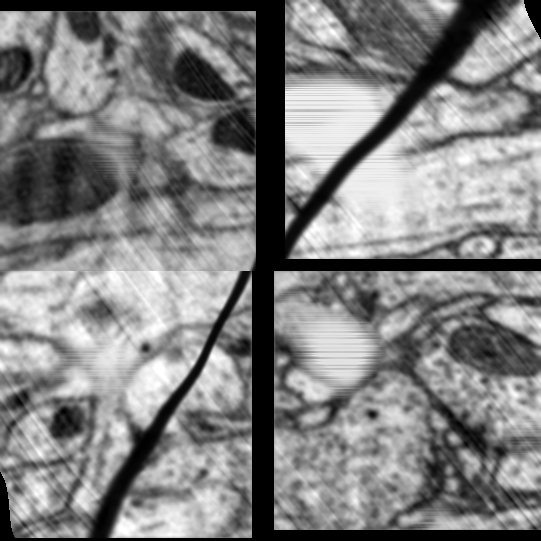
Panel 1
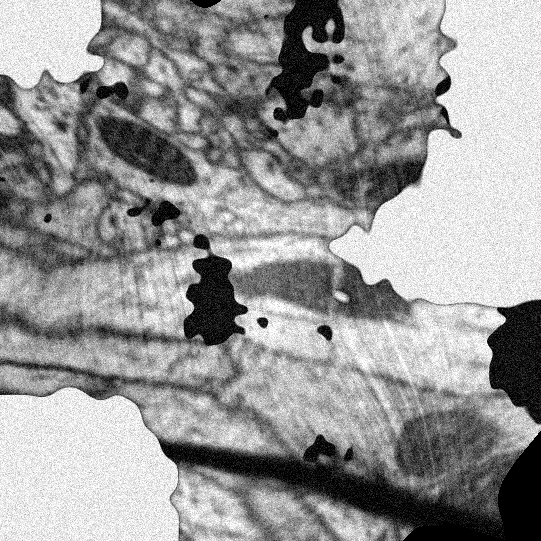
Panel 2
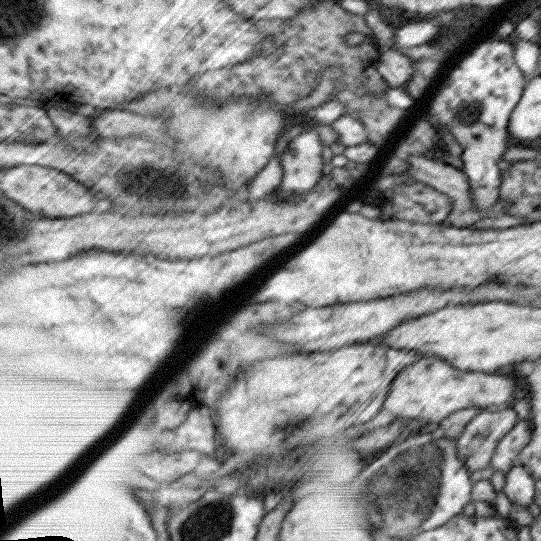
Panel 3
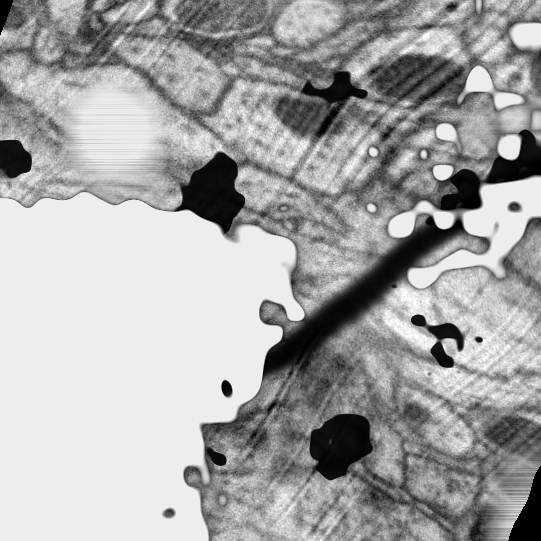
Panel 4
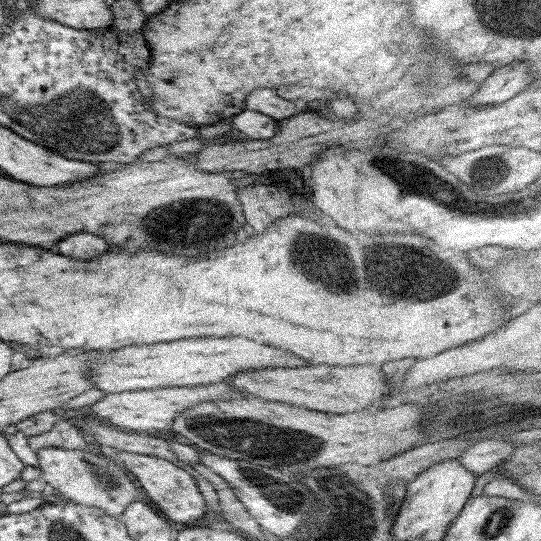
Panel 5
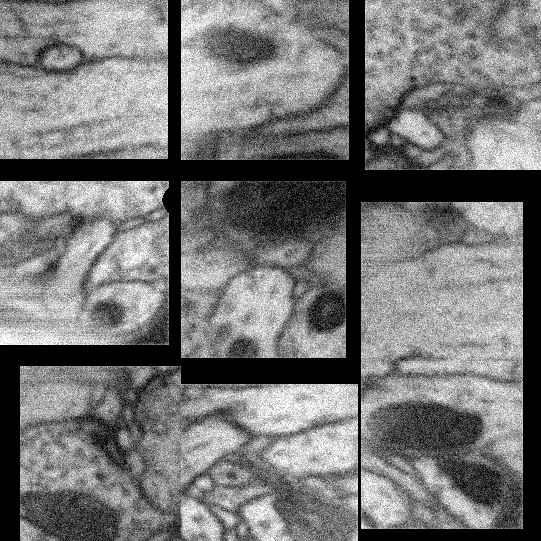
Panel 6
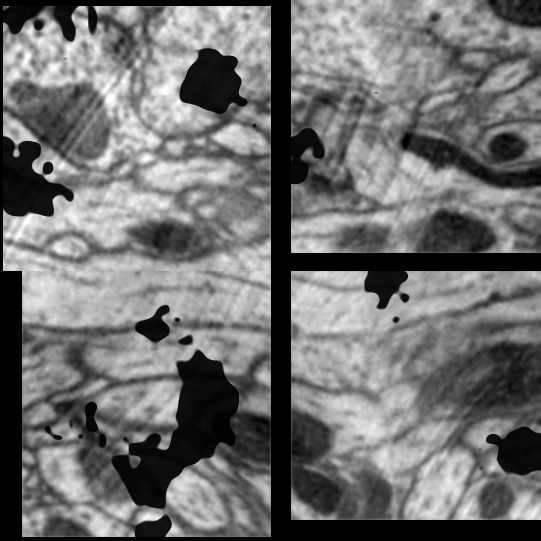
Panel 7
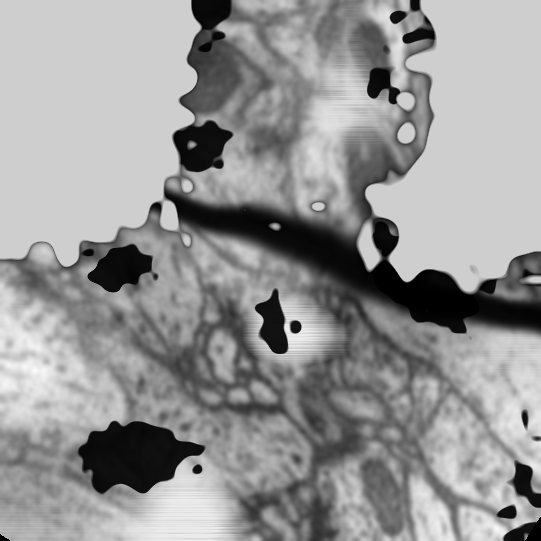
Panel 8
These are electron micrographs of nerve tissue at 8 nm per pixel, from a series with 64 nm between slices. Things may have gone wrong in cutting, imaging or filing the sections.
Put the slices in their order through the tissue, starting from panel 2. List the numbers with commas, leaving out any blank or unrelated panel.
2, 3, 4, 8, 1, 6, 7, 5

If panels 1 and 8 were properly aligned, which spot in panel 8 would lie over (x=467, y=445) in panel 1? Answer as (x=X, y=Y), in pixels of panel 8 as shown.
(x=299, y=533)

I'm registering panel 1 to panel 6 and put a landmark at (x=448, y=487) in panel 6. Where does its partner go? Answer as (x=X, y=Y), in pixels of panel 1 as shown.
(x=231, y=75)

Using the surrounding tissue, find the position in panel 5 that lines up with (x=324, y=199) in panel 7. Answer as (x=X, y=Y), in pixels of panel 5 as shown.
(x=289, y=203)

